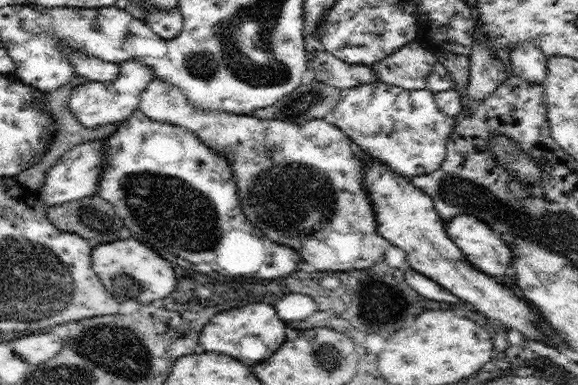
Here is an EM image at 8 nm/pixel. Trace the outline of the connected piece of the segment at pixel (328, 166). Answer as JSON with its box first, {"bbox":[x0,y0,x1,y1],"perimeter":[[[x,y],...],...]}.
{"bbox":[139,77,392,272],"perimeter":[[[157,77],[143,91],[139,110],[154,121],[190,130],[210,149],[223,153],[233,169],[239,204],[246,219],[272,241],[295,249],[302,261],[313,265],[316,271],[344,272],[346,269],[371,268],[384,257],[388,244],[392,244],[377,232],[374,210],[363,186],[361,156],[351,139],[324,118],[297,125],[282,120],[258,119],[250,114],[197,109],[179,87]]]}

